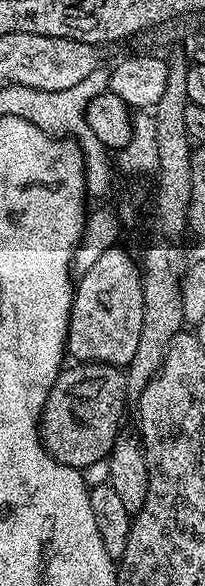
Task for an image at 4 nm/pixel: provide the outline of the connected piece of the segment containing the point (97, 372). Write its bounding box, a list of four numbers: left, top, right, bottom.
[40,362,130,469]

